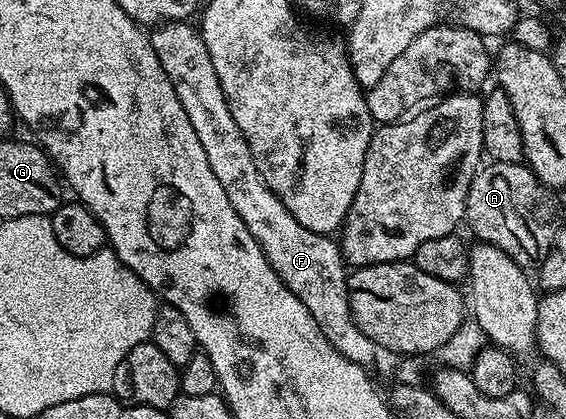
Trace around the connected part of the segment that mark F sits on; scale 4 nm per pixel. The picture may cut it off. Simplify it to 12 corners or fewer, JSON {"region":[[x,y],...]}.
{"region":[[192,22],[151,49],[227,201],[271,269],[351,361],[355,325],[336,238],[303,229],[263,181]]}

